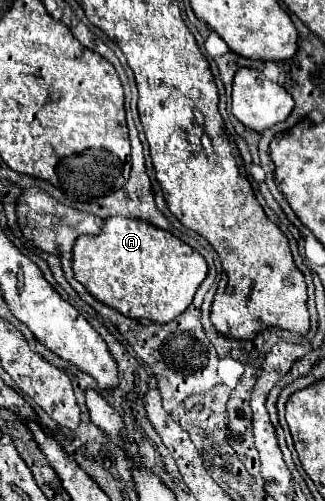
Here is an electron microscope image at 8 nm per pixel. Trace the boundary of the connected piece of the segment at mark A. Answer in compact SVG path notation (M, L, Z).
M110 216L100 234L80 236L72 248L76 280L100 302L128 318L170 322L184 312L208 274L204 256L180 238L142 220Z

